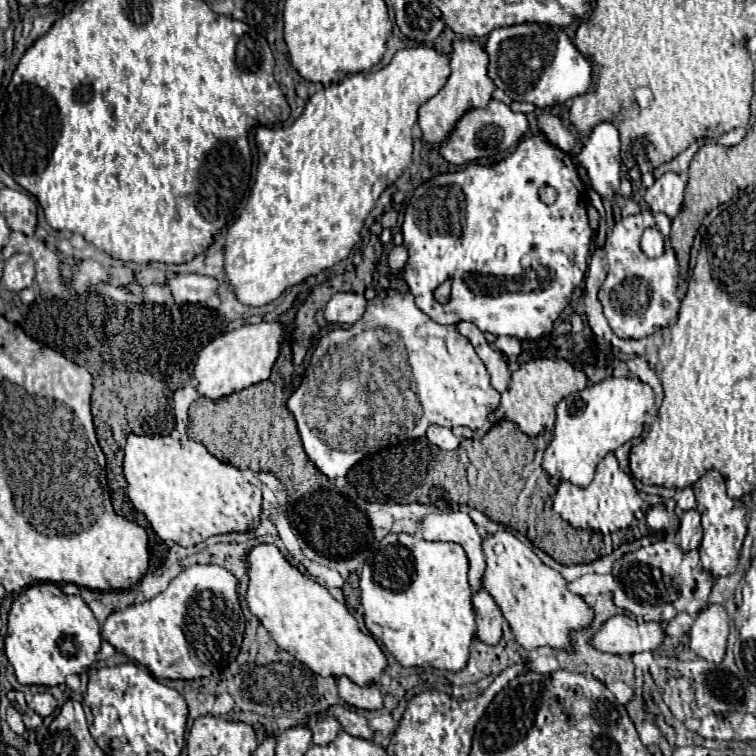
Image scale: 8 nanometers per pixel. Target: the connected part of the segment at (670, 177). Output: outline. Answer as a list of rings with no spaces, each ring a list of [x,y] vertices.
[[[664,173],[646,191],[644,201],[648,203],[648,207],[654,213],[662,211],[662,213],[666,213],[672,219],[680,211],[682,195],[684,195],[684,181],[680,179],[680,175],[678,173]]]

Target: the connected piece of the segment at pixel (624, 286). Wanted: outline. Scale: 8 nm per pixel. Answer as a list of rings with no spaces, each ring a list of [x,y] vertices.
[[[642,209],[638,215],[630,215],[616,223],[606,235],[604,249],[610,271],[600,289],[600,297],[606,297],[612,307],[614,315],[608,317],[608,325],[620,339],[642,339],[660,327],[672,325],[678,317],[680,301],[676,299],[676,255],[664,255],[660,259],[646,257],[640,249],[640,235],[648,227],[654,227],[654,215],[650,209]]]

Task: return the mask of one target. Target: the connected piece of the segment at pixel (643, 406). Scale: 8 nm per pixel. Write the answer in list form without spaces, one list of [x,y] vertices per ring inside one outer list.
[[[634,377],[604,379],[562,399],[556,407],[554,437],[544,451],[544,471],[552,477],[566,479],[578,487],[588,487],[594,479],[594,469],[604,459],[604,455],[612,453],[616,447],[642,433],[644,417],[652,407],[652,387]]]

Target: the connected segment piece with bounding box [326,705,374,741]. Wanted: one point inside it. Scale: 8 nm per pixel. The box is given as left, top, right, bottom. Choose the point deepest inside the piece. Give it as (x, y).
(352, 722)

